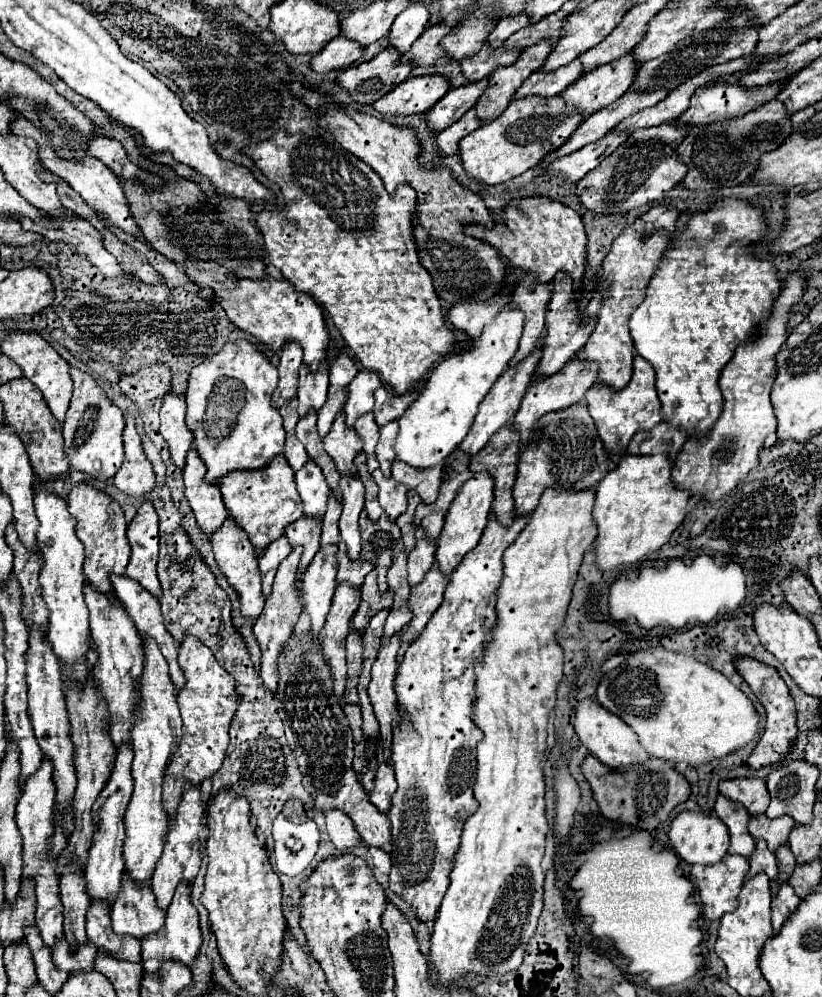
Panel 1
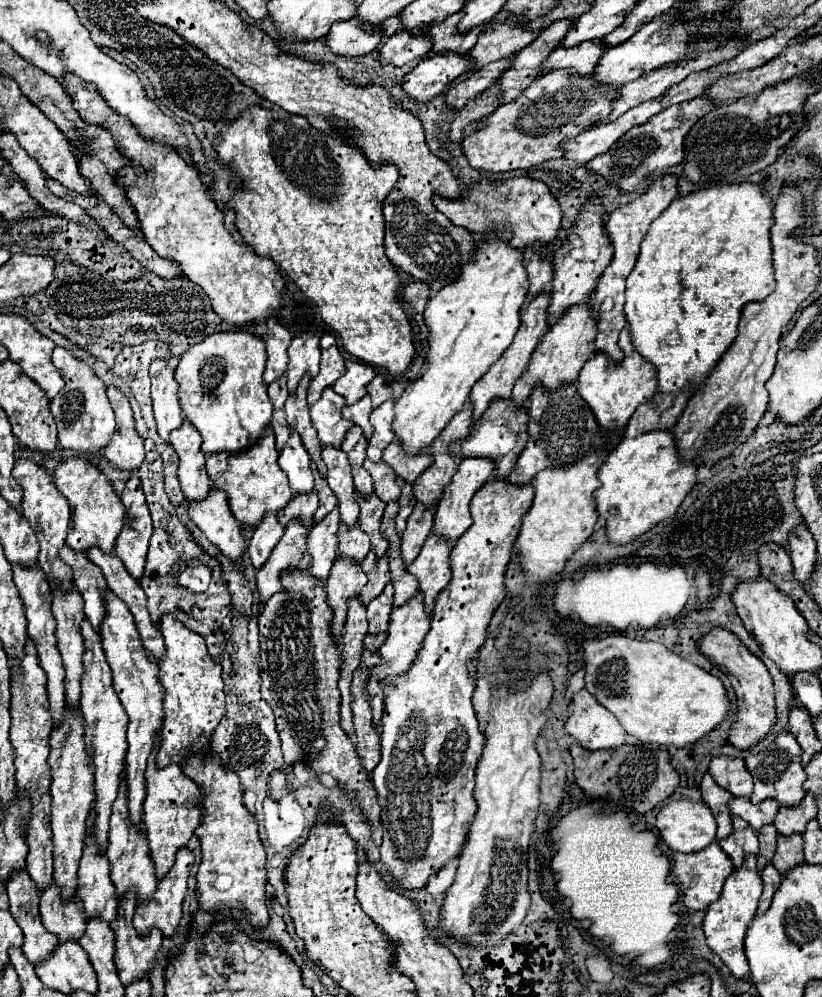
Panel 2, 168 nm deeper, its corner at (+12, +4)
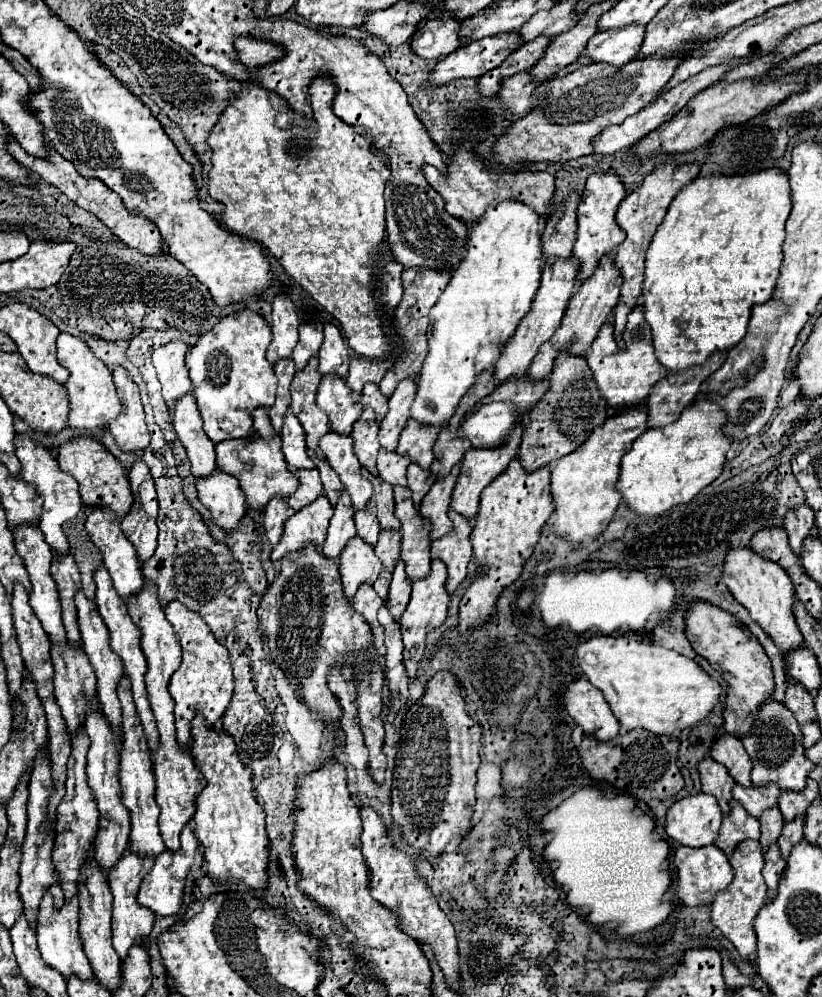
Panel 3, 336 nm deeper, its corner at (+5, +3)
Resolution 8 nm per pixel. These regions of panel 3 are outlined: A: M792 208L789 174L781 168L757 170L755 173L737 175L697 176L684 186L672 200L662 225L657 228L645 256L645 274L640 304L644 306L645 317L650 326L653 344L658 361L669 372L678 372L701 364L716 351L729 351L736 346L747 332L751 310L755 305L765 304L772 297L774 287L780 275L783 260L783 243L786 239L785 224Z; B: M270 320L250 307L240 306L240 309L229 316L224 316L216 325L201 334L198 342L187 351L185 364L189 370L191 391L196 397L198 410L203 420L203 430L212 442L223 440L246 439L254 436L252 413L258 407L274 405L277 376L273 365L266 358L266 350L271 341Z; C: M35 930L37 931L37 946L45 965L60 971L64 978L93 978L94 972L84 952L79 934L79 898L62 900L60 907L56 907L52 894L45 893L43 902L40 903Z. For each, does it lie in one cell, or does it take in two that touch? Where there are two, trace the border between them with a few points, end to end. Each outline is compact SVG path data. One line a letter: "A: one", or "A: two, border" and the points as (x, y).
A: one
B: one
C: one

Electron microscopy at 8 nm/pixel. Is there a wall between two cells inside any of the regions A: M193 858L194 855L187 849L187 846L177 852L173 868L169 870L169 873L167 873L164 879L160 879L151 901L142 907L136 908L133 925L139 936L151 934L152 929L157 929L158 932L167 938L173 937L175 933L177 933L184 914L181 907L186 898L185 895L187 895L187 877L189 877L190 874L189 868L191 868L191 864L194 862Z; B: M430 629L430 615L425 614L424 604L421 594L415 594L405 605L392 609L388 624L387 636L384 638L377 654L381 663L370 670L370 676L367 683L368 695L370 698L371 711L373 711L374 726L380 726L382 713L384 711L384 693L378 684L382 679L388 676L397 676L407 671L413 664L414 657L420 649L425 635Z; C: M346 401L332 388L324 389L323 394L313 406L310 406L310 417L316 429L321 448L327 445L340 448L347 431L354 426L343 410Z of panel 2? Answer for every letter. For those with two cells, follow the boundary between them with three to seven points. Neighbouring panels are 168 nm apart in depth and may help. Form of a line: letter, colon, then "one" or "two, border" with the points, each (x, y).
A: one
B: one
C: one

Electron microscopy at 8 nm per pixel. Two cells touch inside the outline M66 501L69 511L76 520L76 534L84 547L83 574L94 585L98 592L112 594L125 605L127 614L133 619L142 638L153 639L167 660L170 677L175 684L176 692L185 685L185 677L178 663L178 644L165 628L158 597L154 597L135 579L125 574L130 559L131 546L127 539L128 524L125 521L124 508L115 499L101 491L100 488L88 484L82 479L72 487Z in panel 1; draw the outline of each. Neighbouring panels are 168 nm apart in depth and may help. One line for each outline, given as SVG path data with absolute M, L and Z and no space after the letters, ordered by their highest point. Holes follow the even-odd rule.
M82 479L72 487L66 501L76 520L76 534L84 547L83 574L98 592L112 594L112 574L124 575L130 559L128 524L124 508L115 499Z
M112 574L110 578L112 592L119 600L122 601L123 605L125 605L127 614L129 614L129 617L133 619L136 629L138 633L140 633L140 636L142 636L143 639L153 639L157 643L158 649L160 649L161 654L163 654L163 657L165 657L165 660L167 660L170 677L173 684L175 684L176 692L179 692L180 687L185 685L185 677L183 676L183 671L178 663L179 645L176 644L176 641L174 641L172 635L170 635L169 631L167 631L167 628L165 628L158 597L154 597L153 594L149 593L147 589L143 588L143 586L138 581L128 577L127 574Z

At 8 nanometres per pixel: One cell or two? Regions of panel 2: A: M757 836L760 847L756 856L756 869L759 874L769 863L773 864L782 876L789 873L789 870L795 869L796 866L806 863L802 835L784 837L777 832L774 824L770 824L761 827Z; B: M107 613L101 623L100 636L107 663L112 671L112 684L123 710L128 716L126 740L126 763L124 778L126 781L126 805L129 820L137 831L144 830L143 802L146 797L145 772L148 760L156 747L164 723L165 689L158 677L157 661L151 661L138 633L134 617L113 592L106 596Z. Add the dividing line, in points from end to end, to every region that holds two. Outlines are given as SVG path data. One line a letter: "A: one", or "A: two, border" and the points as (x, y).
A: two, border (779, 833), (776, 838), (776, 849), (770, 860), (771, 862)
B: one

